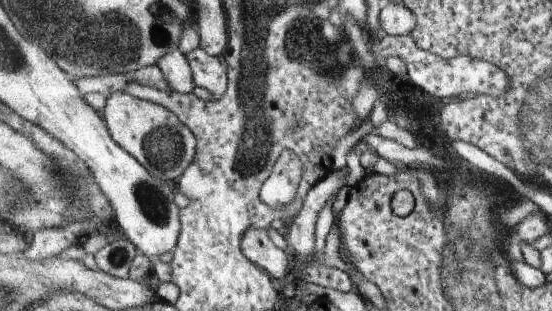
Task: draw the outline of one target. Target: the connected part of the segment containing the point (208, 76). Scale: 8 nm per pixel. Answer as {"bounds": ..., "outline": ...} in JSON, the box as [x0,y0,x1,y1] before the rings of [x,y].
{"bounds":[186,47,229,99],"outline":[[[200,47],[186,56],[196,86],[208,89],[212,96],[221,99],[227,93],[229,87],[228,68],[221,58],[211,55]]]}

